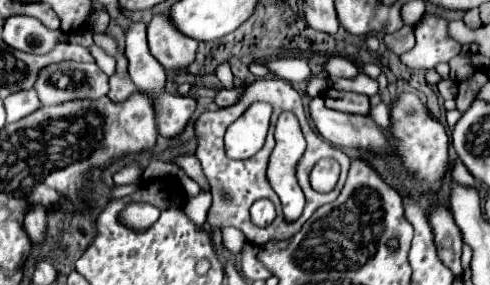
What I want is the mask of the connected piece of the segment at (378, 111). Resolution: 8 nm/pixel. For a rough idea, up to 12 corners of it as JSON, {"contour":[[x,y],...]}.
{"contour":[[371,105],[369,116],[384,130],[389,127],[389,109]]}

